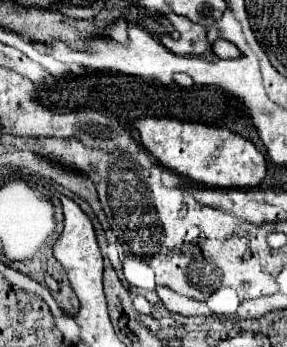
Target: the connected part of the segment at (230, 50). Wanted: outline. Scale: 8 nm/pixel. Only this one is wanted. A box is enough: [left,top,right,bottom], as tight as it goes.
[211,40,239,58]

